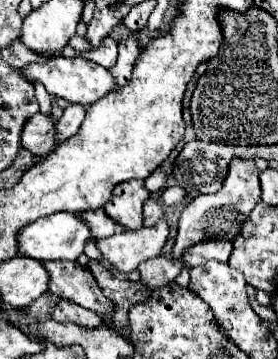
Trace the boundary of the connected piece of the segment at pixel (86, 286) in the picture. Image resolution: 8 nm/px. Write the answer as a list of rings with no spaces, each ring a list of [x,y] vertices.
[[[59,259],[43,261],[43,265],[49,271],[51,293],[95,311],[101,319],[113,313],[109,299],[105,299],[87,267],[81,267],[77,261],[69,263]]]

